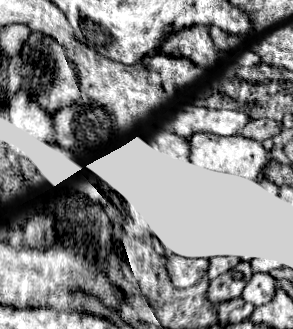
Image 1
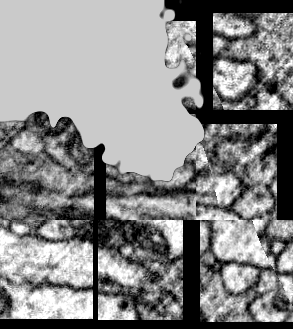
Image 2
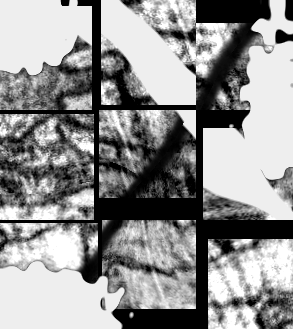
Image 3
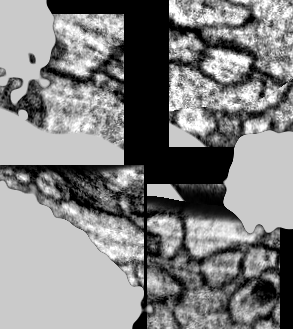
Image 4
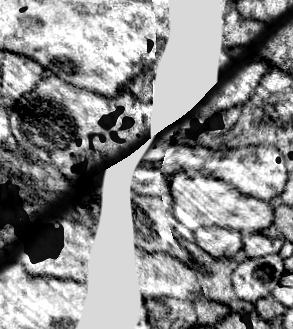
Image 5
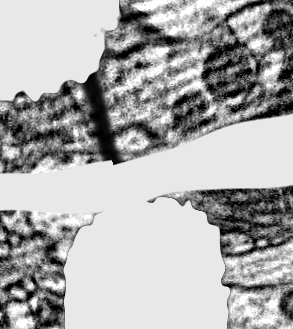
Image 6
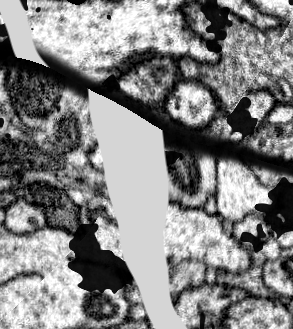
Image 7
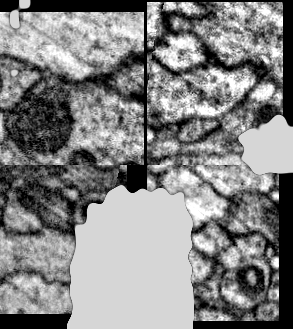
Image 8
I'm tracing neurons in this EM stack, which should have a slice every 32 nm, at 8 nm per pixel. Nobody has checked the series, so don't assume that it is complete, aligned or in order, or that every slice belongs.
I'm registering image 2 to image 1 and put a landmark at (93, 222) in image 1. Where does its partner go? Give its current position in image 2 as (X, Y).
(107, 231)

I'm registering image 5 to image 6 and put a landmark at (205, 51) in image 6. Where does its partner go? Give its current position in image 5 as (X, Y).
(72, 102)

